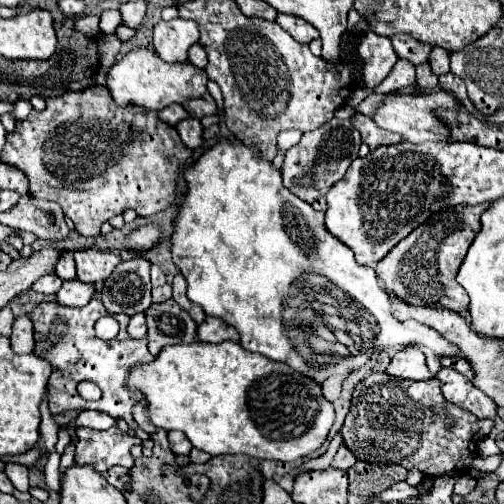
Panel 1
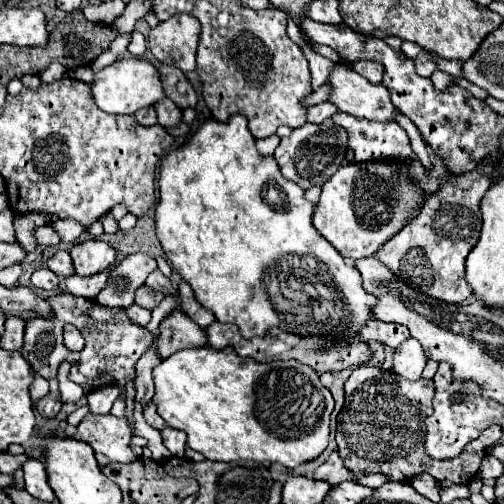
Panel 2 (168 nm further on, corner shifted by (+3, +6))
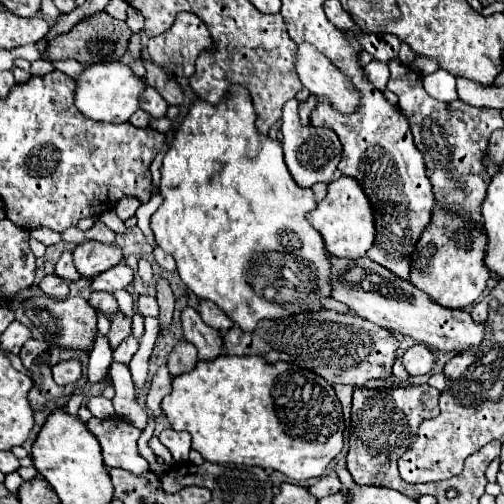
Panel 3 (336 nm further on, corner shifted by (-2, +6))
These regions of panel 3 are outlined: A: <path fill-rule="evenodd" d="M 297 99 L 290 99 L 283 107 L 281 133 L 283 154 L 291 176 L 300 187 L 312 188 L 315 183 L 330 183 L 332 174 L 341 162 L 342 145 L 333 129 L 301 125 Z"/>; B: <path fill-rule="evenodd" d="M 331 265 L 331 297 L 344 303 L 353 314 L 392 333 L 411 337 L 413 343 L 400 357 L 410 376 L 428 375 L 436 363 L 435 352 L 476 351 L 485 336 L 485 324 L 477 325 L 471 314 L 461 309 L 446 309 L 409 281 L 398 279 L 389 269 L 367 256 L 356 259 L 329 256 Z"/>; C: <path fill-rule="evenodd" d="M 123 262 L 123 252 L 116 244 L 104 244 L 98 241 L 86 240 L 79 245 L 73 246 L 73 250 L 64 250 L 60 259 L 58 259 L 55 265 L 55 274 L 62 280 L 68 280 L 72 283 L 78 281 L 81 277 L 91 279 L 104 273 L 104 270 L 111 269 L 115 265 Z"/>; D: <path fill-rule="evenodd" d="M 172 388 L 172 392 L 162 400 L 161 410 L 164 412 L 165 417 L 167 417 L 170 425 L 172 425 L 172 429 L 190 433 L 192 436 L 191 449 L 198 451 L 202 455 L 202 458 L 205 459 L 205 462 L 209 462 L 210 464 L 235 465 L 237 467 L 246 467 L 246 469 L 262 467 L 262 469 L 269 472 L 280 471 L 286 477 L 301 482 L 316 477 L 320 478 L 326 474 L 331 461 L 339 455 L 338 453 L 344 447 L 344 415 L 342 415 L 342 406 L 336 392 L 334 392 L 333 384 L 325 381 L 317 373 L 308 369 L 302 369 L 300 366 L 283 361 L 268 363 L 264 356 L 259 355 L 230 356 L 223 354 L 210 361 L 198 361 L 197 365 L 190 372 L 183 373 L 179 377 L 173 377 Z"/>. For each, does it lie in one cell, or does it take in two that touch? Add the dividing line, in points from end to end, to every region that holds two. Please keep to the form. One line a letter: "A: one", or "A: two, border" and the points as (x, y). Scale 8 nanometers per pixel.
A: one
B: two, border (413, 342), (422, 342), (434, 352)
C: two, border (72, 250), (73, 264), (81, 276)
D: one

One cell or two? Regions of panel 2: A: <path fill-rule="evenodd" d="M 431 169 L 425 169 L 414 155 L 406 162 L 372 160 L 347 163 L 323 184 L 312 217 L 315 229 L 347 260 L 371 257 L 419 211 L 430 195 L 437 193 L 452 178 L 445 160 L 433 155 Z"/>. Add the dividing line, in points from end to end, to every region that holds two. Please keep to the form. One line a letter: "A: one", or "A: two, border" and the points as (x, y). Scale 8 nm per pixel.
A: one

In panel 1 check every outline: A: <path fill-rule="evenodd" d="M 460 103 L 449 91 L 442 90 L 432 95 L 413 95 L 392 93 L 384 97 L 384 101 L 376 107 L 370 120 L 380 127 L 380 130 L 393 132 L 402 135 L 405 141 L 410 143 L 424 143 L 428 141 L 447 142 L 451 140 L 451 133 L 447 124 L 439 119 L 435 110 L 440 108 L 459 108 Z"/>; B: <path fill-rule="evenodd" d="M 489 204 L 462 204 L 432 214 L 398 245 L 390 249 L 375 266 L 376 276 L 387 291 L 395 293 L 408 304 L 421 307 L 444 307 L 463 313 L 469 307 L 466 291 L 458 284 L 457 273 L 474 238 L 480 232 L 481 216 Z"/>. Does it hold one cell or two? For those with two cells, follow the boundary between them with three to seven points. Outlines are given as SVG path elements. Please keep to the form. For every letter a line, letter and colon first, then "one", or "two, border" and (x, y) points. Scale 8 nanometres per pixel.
A: one
B: one

